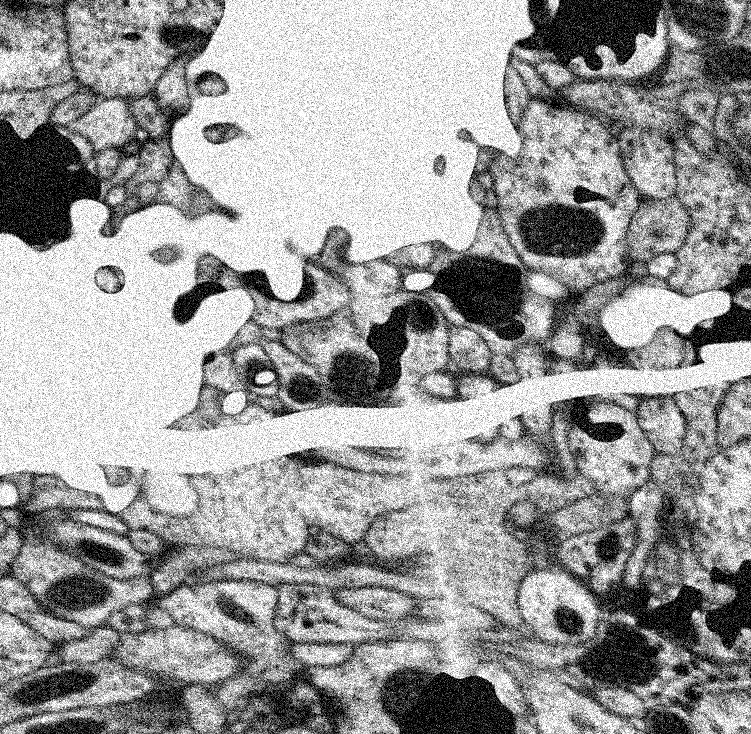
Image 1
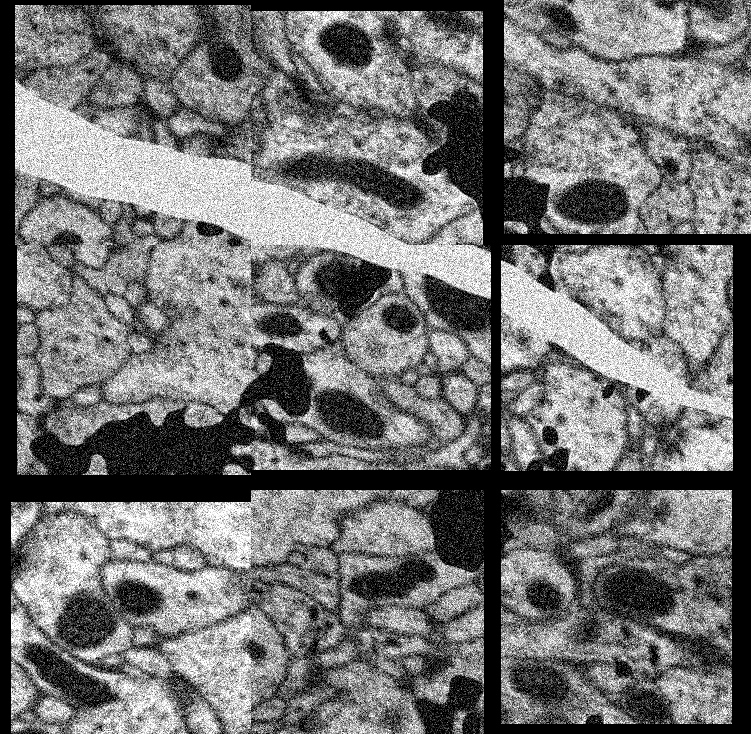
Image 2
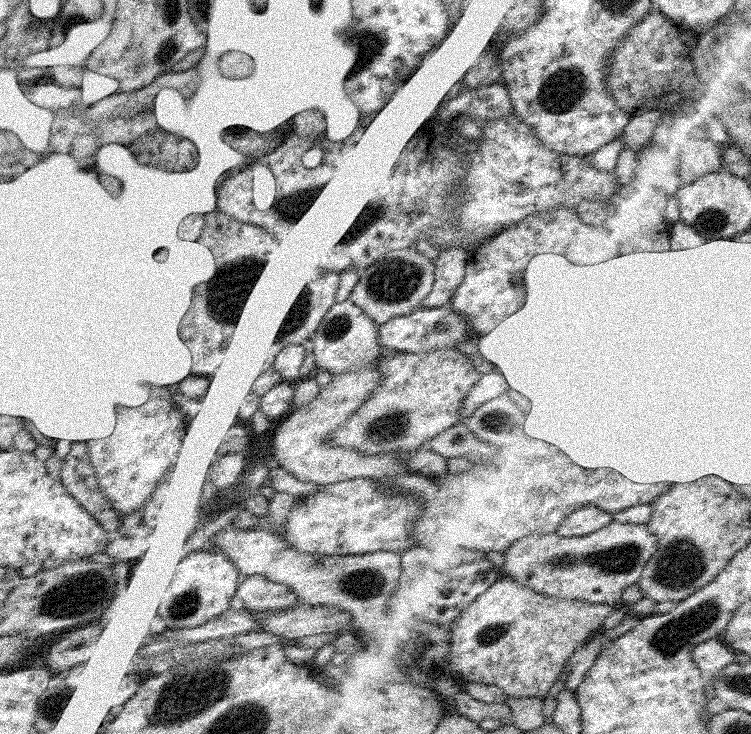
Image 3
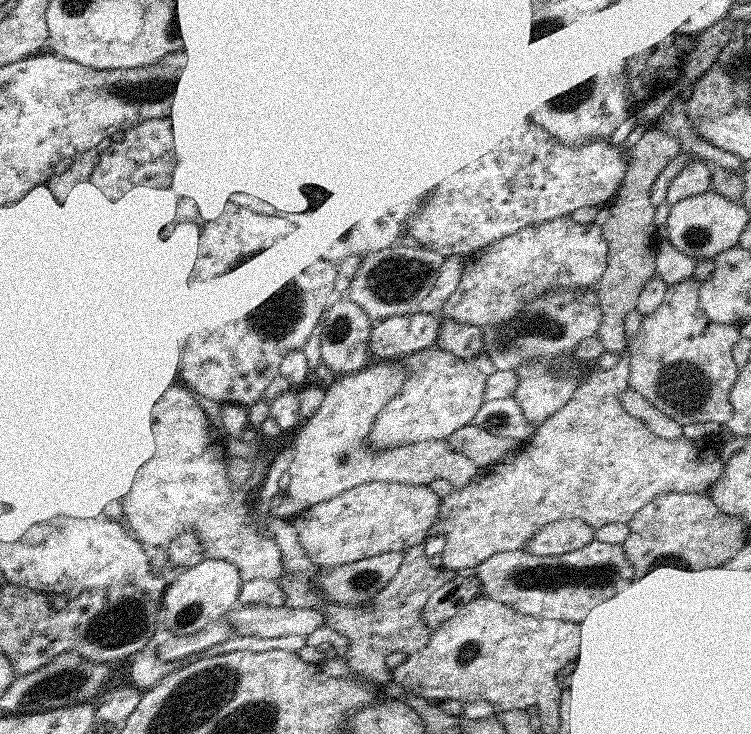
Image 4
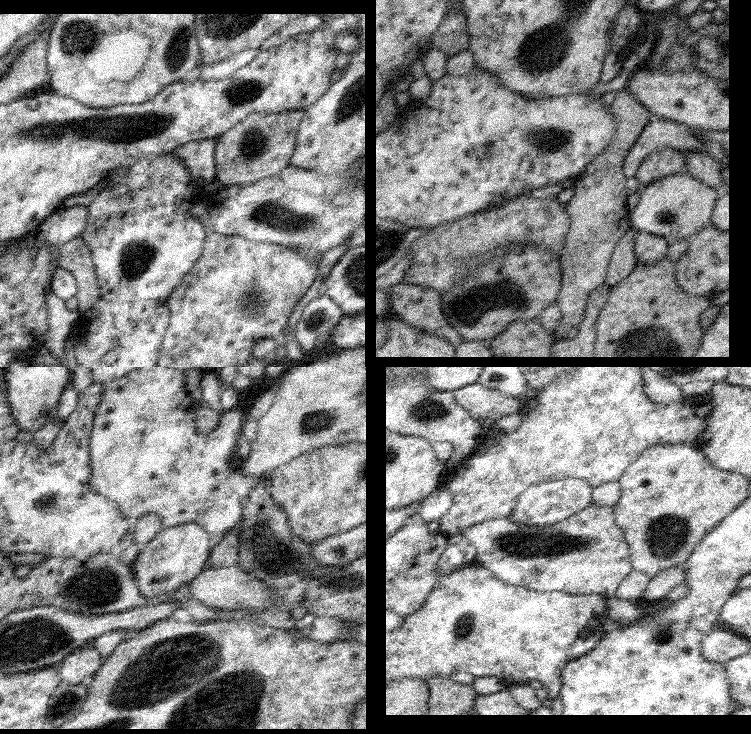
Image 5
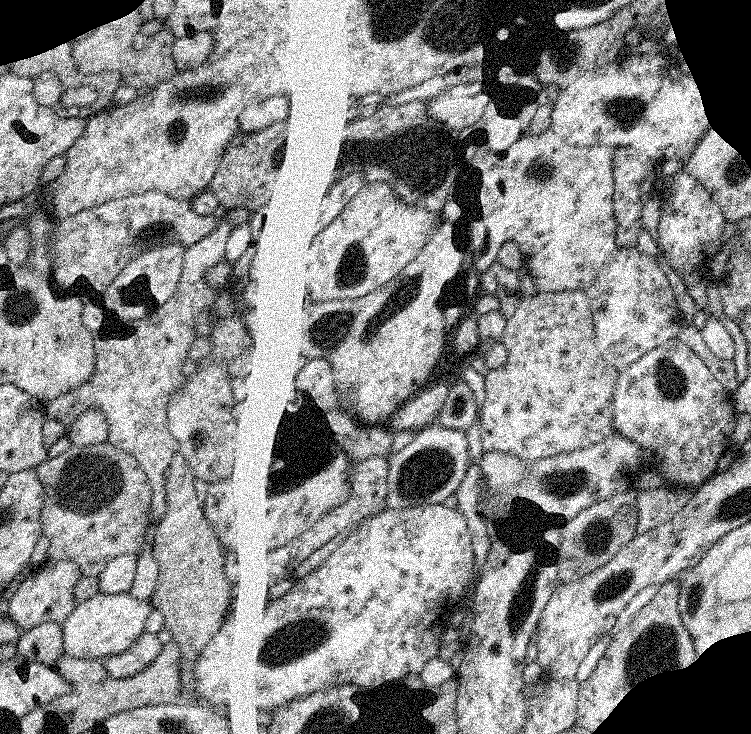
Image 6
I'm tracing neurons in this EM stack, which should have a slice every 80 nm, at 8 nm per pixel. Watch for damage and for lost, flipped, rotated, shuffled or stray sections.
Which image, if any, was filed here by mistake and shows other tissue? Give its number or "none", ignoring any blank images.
none

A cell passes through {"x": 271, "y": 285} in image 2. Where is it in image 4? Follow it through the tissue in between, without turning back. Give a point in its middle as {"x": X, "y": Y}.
{"x": 450, "y": 274}

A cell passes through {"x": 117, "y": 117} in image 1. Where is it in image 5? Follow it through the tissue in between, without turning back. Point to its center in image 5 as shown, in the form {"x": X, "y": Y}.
{"x": 667, "y": 161}

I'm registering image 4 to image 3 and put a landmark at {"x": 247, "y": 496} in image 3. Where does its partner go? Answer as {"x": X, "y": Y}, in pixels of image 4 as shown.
{"x": 259, "y": 512}

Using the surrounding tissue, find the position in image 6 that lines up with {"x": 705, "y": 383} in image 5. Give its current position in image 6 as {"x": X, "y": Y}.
{"x": 53, "y": 459}

